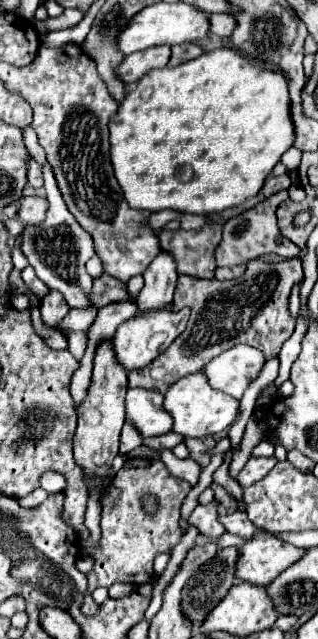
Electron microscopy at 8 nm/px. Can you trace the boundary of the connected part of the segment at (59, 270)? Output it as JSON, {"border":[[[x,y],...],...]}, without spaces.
{"border":[[[49,164],[45,166],[42,175],[45,178],[45,190],[49,198],[47,218],[43,224],[25,226],[19,248],[23,256],[29,260],[29,264],[35,268],[37,278],[43,280],[49,290],[61,292],[71,308],[87,308],[89,306],[87,292],[91,290],[91,276],[85,272],[85,262],[93,256],[93,240],[89,232],[85,232],[77,224],[77,220],[67,212],[67,206],[61,198],[61,192],[57,188],[57,182]]]}

